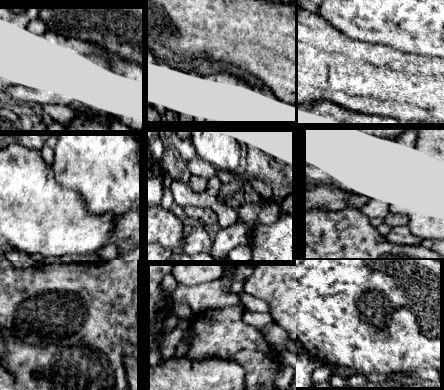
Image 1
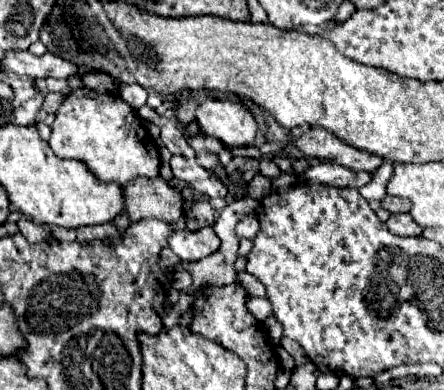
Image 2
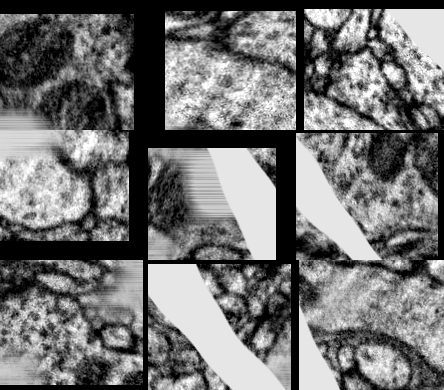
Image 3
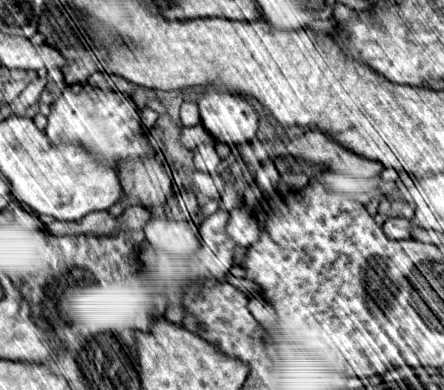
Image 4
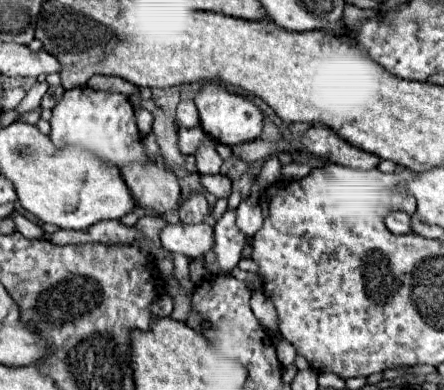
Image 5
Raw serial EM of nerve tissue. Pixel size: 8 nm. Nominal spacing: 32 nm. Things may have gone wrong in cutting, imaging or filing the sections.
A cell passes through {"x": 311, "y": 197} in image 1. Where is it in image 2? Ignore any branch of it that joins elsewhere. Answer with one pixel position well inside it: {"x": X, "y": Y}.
{"x": 335, "y": 175}

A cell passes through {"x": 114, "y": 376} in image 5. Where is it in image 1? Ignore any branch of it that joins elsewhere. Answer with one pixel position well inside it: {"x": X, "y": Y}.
{"x": 67, "y": 324}

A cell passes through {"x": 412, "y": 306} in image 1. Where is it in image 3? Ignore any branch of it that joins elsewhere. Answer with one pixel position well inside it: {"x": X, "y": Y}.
{"x": 364, "y": 161}

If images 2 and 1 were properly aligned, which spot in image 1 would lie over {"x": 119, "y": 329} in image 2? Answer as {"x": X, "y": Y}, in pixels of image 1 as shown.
{"x": 104, "y": 348}

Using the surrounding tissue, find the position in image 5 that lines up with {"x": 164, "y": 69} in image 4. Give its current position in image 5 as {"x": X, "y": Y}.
{"x": 160, "y": 65}

